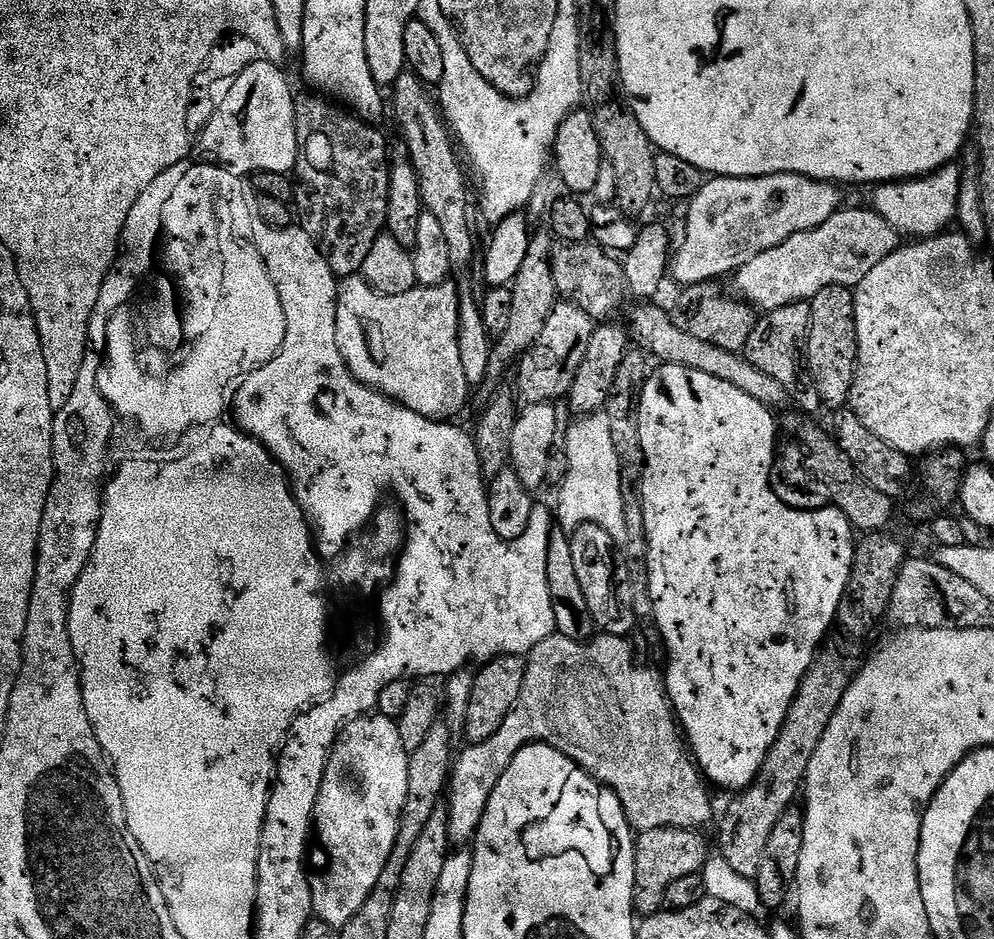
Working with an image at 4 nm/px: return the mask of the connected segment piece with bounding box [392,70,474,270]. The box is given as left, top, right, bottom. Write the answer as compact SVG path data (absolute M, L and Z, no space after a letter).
M404 71L397 78L392 91L394 112L402 132L400 138L418 174L425 211L435 216L442 226L451 267L464 268L474 256L474 236L468 214L468 186L451 133L442 122L444 118L437 103L430 100L427 87L411 71Z

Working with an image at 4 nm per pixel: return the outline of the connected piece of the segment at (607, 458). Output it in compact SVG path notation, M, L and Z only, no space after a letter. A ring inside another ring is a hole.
M604 410L580 416L568 428L568 473L558 490L560 501L554 504L559 527L571 530L583 524L602 526L617 542L626 538L622 491L619 482L617 451L610 438L610 423Z

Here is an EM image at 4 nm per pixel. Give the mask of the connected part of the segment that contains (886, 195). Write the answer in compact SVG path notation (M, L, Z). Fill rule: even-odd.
M957 163L947 164L936 172L914 180L893 180L891 184L877 184L871 189L870 207L901 237L916 240L941 235L956 220L959 194L964 179Z

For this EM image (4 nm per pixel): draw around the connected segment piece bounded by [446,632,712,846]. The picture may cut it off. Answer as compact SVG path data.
M553 633L550 638L538 642L534 650L529 652L524 666L524 681L522 690L518 694L518 702L506 714L502 726L488 740L483 740L480 744L469 743L468 749L464 753L455 757L454 763L450 769L448 783L446 785L446 807L448 809L448 839L453 845L468 846L476 839L476 832L480 828L480 823L484 817L484 811L488 805L490 794L494 786L502 778L502 774L510 766L510 762L516 757L516 752L525 748L527 744L548 744L554 750L566 754L578 765L582 771L588 772L598 783L603 784L612 792L616 793L618 802L626 814L628 823L632 825L637 833L658 830L659 828L691 828L693 830L704 830L704 827L712 820L712 800L708 797L709 789L706 787L706 781L699 768L696 767L681 733L678 731L678 721L668 703L666 689L659 675L655 676L648 668L639 668L636 665L636 656L632 653L631 639L618 636L599 633L595 638L587 643L579 640L571 640L560 633Z

